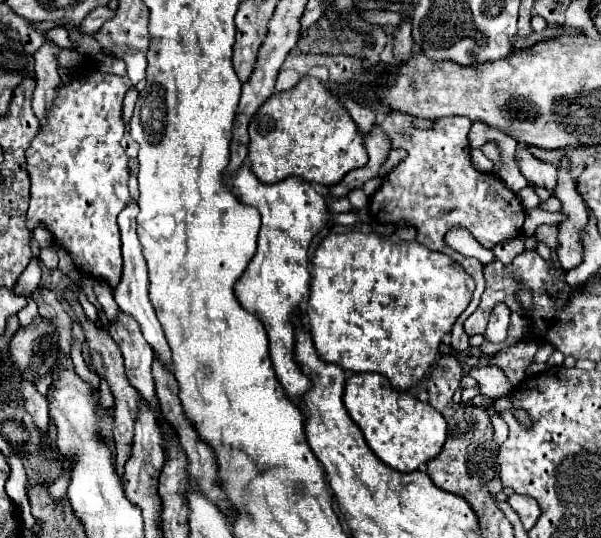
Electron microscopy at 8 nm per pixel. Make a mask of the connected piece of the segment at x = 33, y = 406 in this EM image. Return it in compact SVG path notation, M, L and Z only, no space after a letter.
M22 382L20 386L24 390L24 406L32 414L34 426L42 434L46 434L46 430L48 430L48 402L46 402L46 398L28 382Z

